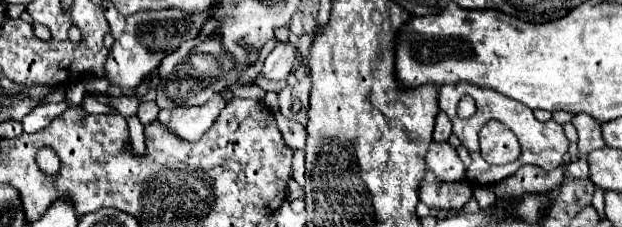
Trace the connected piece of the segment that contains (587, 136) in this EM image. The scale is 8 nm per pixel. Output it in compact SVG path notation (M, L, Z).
M575 115L573 117L573 125L579 133L579 153L587 155L593 149L603 149L603 131L601 131L601 123L595 123L595 119L591 119L591 115Z

